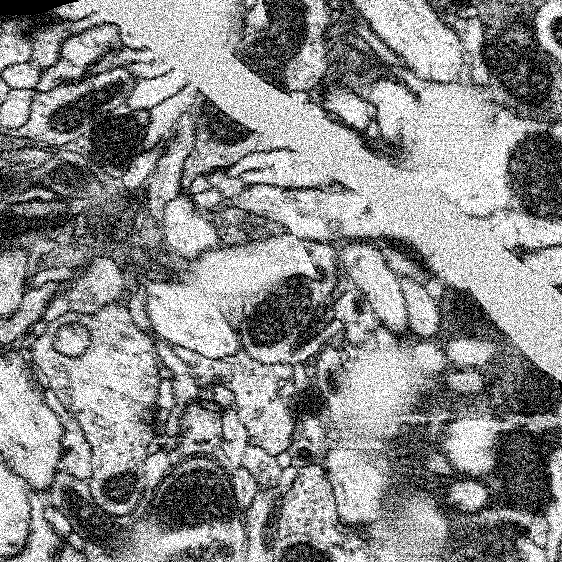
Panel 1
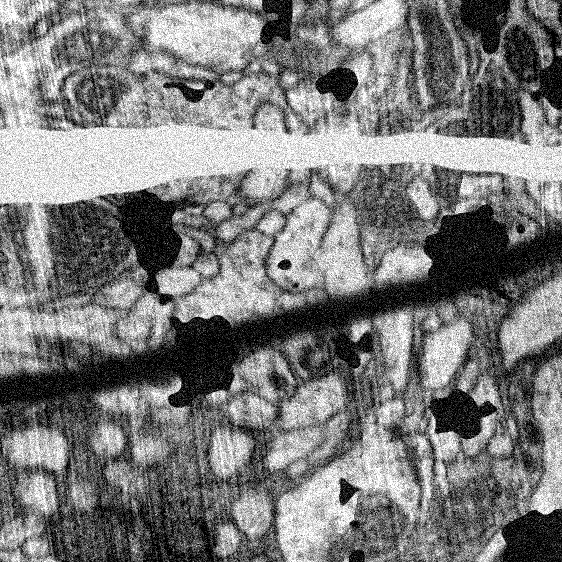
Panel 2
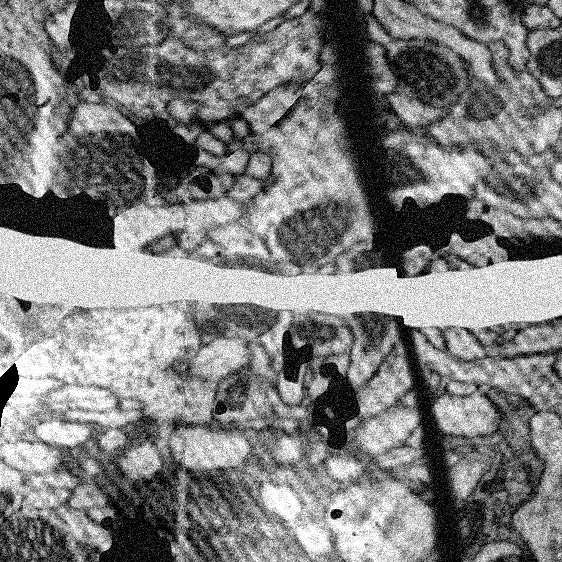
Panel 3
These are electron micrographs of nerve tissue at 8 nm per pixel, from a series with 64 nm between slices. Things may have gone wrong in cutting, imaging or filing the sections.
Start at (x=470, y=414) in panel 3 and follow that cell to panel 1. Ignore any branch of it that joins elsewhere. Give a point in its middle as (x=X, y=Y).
(x=401, y=118)

